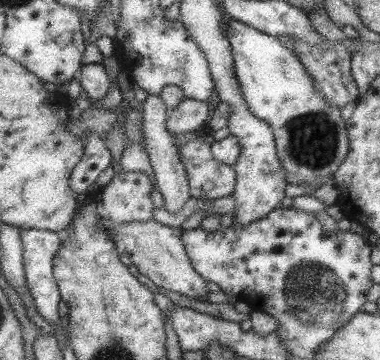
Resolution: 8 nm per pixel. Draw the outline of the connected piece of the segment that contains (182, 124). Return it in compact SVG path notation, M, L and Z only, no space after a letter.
M184 100L171 109L166 118L166 129L170 134L187 133L201 127L201 123L209 115L209 105L206 101Z

